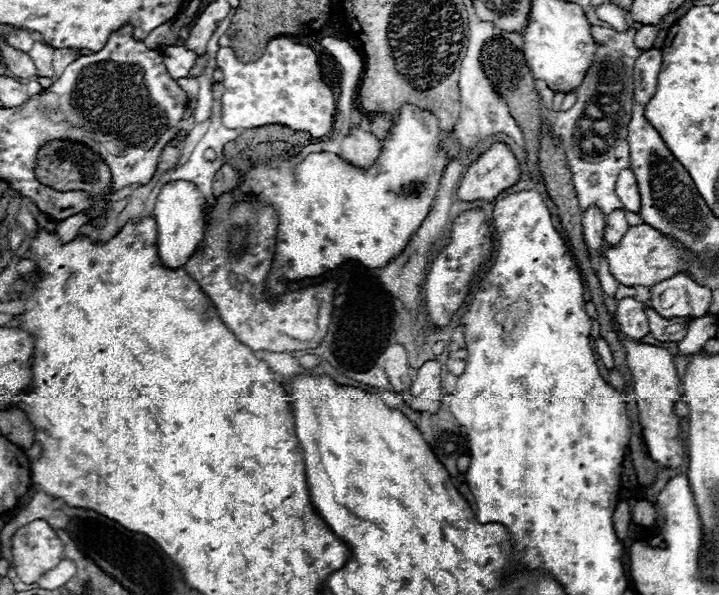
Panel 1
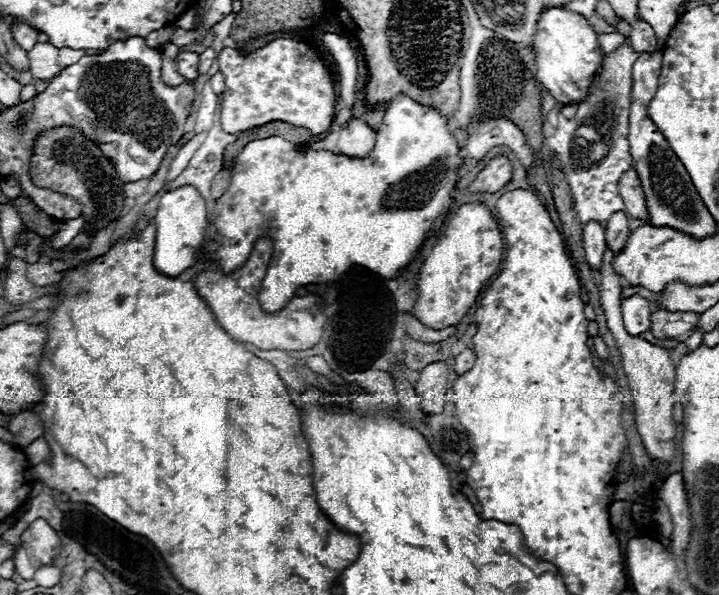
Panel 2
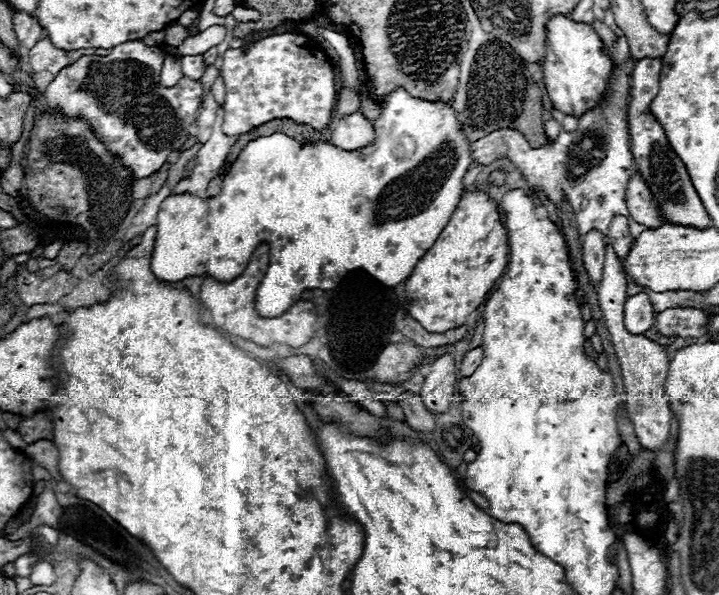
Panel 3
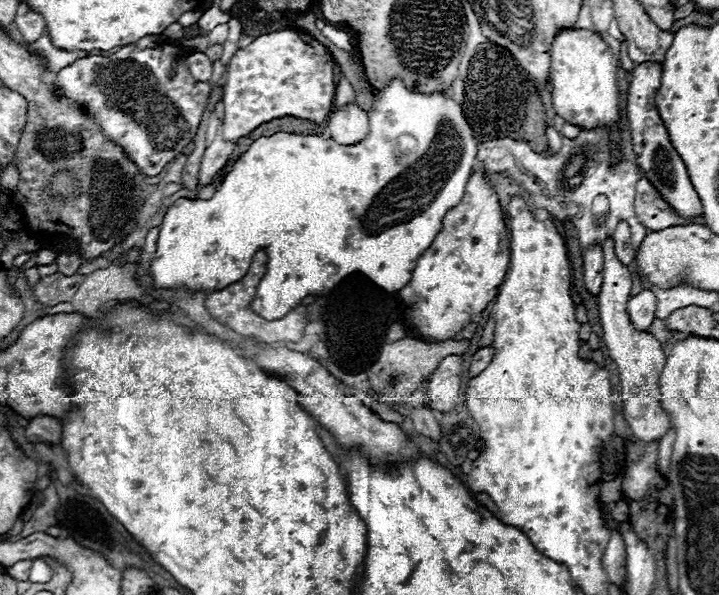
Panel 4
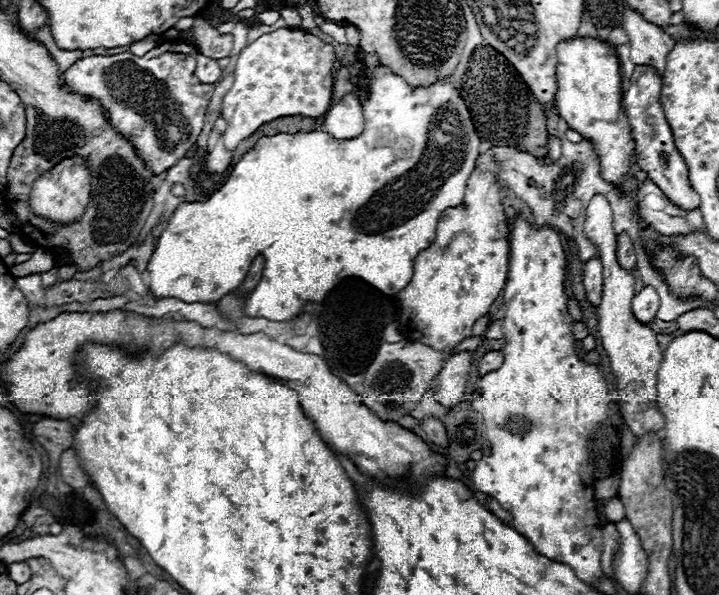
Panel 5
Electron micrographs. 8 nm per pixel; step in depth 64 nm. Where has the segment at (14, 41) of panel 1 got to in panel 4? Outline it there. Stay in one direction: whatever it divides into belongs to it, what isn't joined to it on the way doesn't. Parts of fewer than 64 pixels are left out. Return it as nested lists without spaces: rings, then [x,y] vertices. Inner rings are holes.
[[[24,2],[18,6],[16,10],[16,18],[14,18],[14,26],[18,28],[22,40],[30,46],[34,44],[46,30],[44,18],[38,12],[32,12]]]

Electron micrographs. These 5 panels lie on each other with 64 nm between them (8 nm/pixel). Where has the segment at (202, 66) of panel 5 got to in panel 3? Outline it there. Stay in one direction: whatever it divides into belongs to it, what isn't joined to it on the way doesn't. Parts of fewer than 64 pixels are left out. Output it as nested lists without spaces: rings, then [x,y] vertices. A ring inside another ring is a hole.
[[[198,54],[198,56],[182,56],[180,64],[182,64],[182,74],[188,76],[188,78],[192,78],[192,80],[200,80],[200,76],[206,70],[202,54]]]

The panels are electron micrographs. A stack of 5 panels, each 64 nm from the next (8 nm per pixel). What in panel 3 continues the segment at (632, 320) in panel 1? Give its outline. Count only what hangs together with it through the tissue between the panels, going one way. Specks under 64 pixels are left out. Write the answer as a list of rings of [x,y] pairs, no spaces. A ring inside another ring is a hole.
[[[640,292],[624,302],[624,326],[630,334],[644,334],[654,324],[654,308],[648,294]]]

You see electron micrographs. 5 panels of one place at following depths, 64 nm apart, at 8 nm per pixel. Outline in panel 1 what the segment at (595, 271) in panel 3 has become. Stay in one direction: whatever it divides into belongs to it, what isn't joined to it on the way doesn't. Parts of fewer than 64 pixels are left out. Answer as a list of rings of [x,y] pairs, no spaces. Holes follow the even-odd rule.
[[[590,206],[588,210],[584,210],[584,218],[582,218],[582,226],[584,226],[584,240],[586,246],[592,254],[600,252],[602,244],[604,244],[604,214],[598,206]]]

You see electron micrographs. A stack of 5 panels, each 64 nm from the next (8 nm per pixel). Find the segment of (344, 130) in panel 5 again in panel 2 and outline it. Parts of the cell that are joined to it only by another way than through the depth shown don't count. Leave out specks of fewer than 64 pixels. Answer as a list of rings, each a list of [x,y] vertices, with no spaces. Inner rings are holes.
[[[350,120],[340,132],[338,152],[350,158],[366,158],[376,144],[376,132],[362,120]]]

